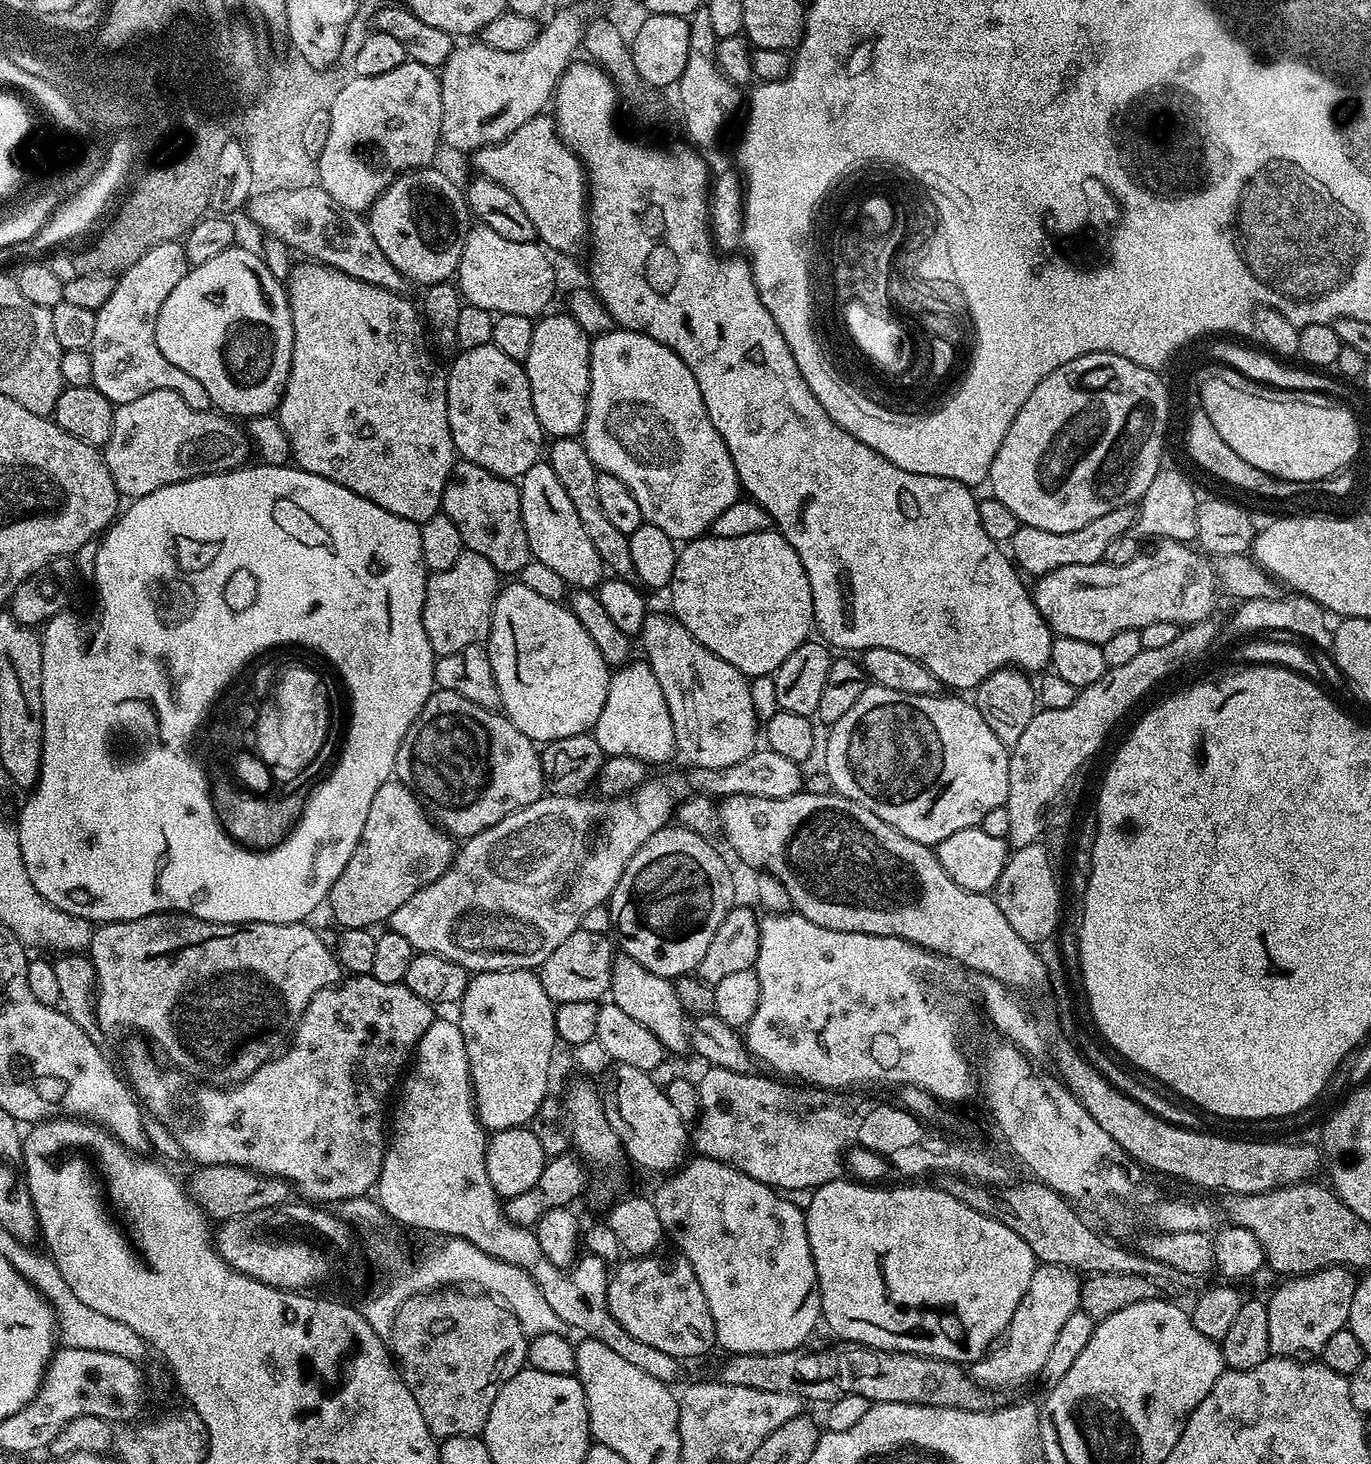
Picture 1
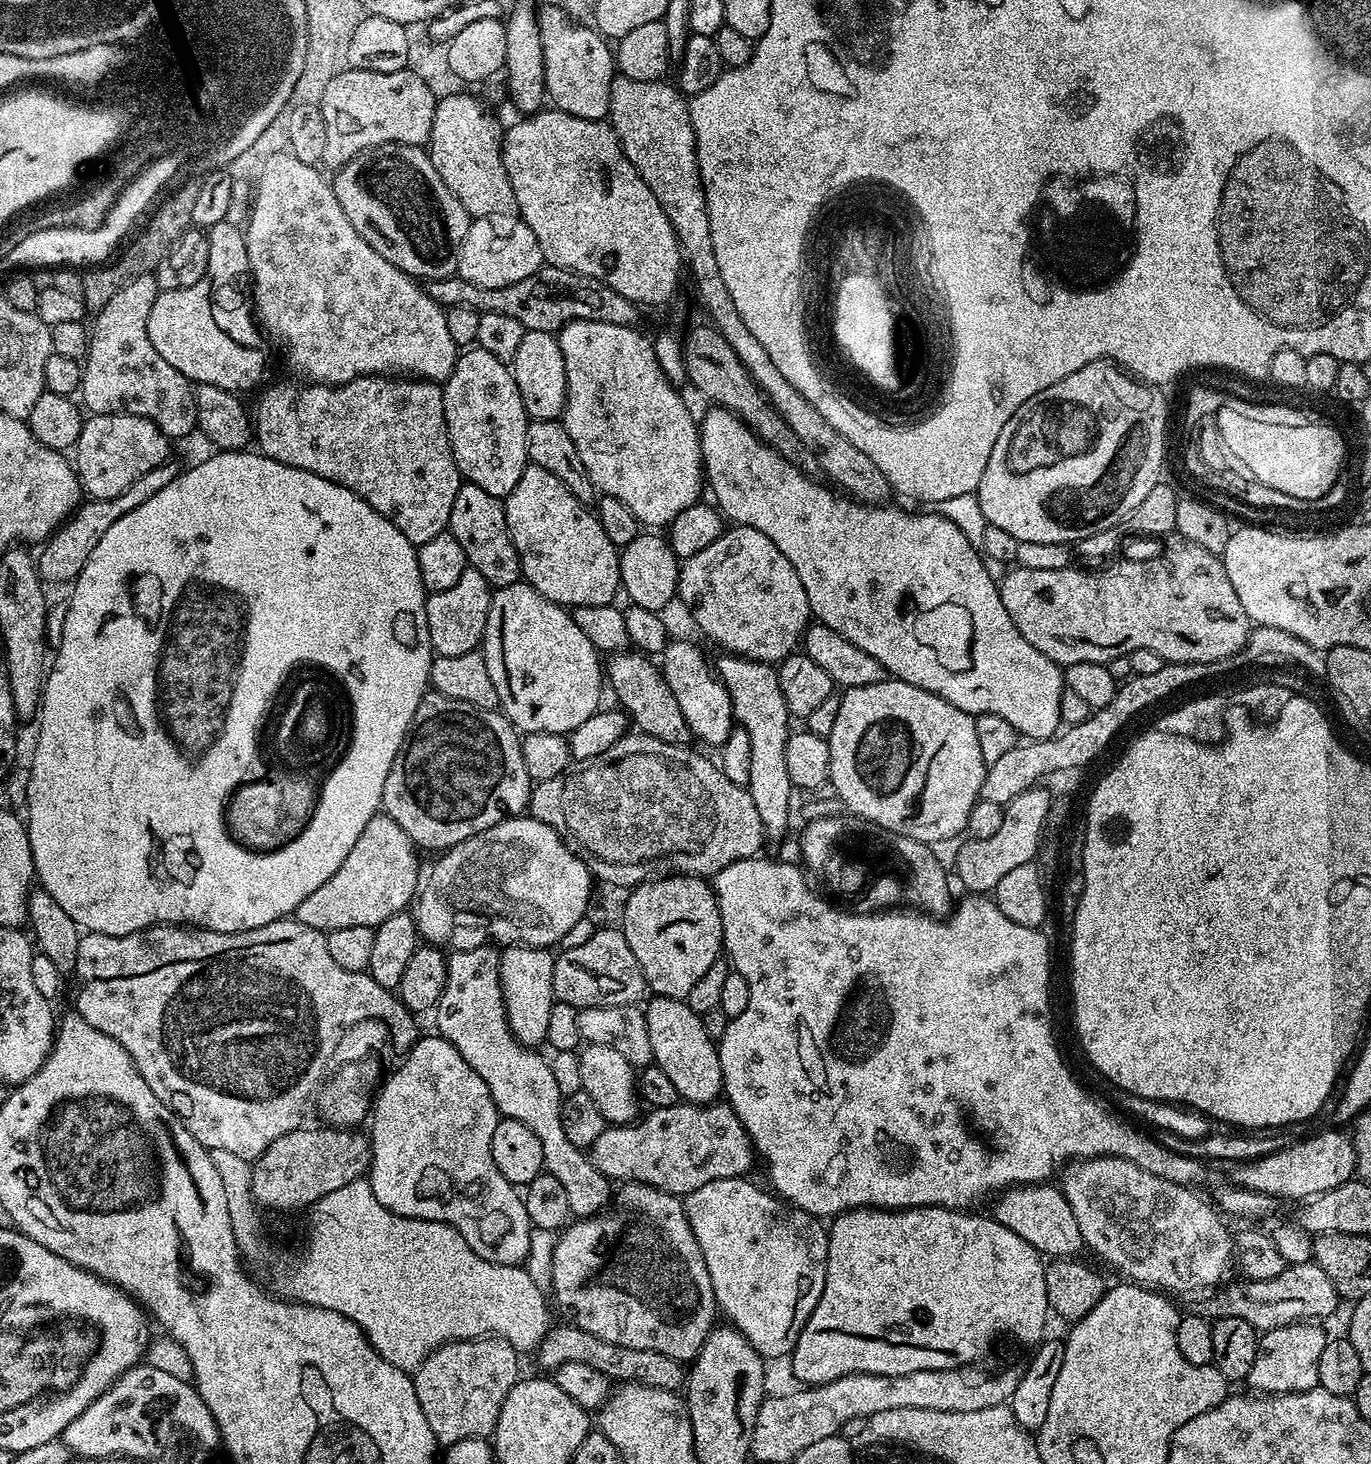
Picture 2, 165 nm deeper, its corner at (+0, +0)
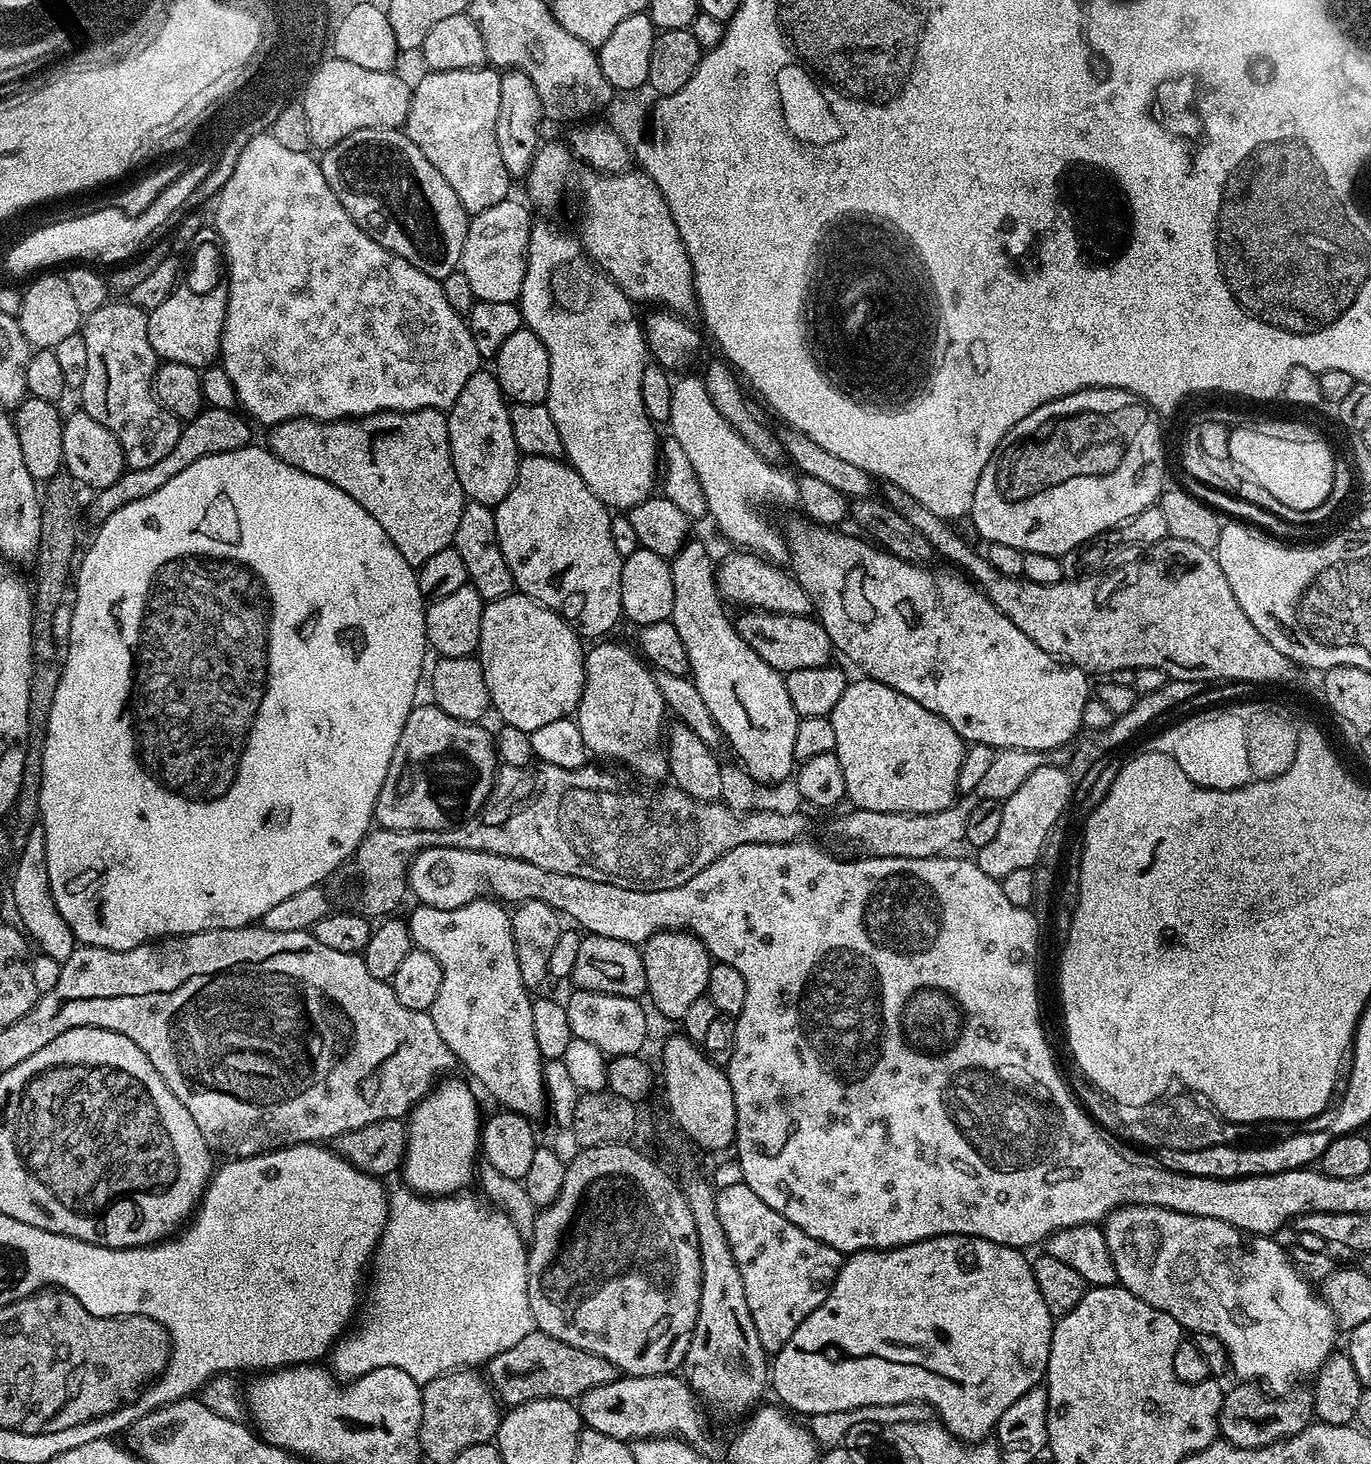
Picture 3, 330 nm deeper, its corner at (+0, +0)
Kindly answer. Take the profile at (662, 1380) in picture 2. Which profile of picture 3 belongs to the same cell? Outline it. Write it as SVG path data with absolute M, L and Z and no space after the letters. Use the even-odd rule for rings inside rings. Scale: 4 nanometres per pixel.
M534 1330L526 1334L522 1342L510 1346L510 1350L502 1350L502 1354L488 1361L486 1379L501 1405L515 1406L538 1398L575 1401L594 1386L617 1380L618 1369L606 1362L606 1358L598 1358L598 1354L578 1350L578 1346L558 1342L558 1338Z

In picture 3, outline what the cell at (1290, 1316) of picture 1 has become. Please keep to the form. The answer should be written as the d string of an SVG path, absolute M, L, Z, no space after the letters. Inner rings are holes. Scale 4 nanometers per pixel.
M1252 1382L1237 1385L1237 1388L1229 1387L1225 1391L1220 1411L1220 1436L1228 1443L1239 1448L1268 1448L1313 1423L1312 1393L1307 1387L1300 1386L1283 1394L1269 1394Z

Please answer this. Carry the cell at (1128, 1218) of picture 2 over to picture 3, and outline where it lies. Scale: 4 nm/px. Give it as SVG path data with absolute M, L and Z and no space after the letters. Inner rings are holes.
M1126 1204L1114 1209L1104 1217L1102 1227L1106 1246L1110 1246L1110 1258L1114 1258L1117 1281L1142 1298L1142 1302L1170 1314L1181 1329L1189 1328L1192 1334L1214 1334L1226 1350L1231 1371L1236 1371L1241 1381L1256 1382L1261 1376L1265 1389L1283 1394L1304 1379L1315 1377L1337 1347L1338 1329L1330 1306L1304 1279L1276 1238L1241 1232L1218 1218L1178 1214L1145 1204Z

